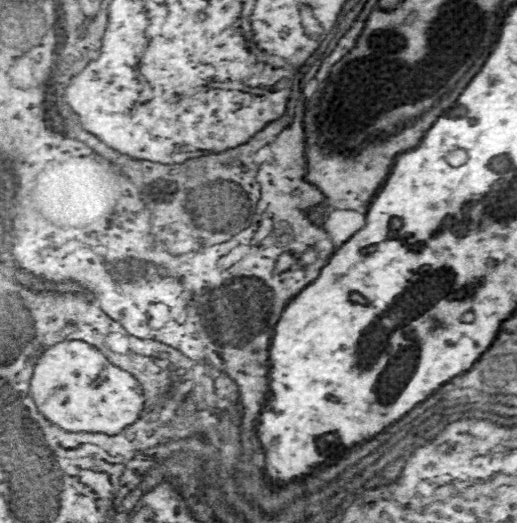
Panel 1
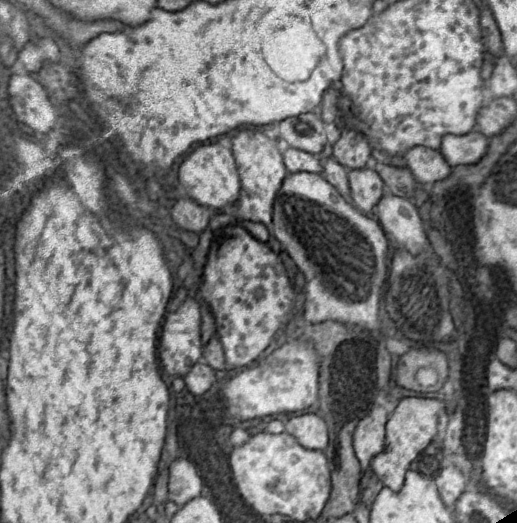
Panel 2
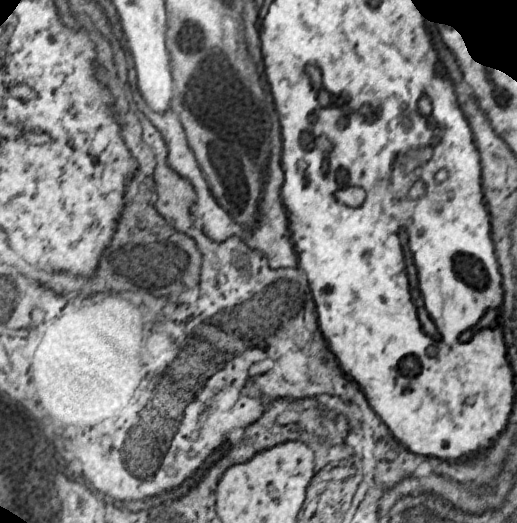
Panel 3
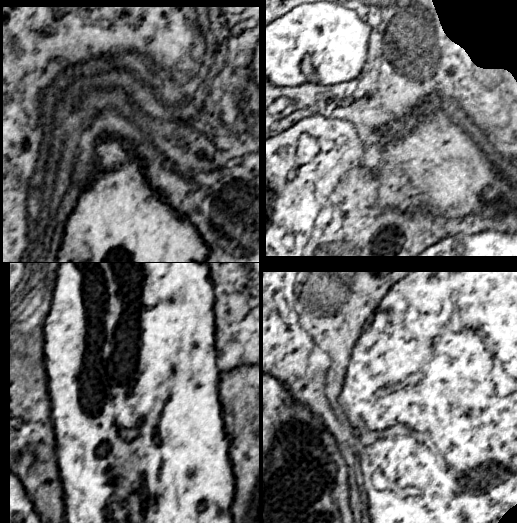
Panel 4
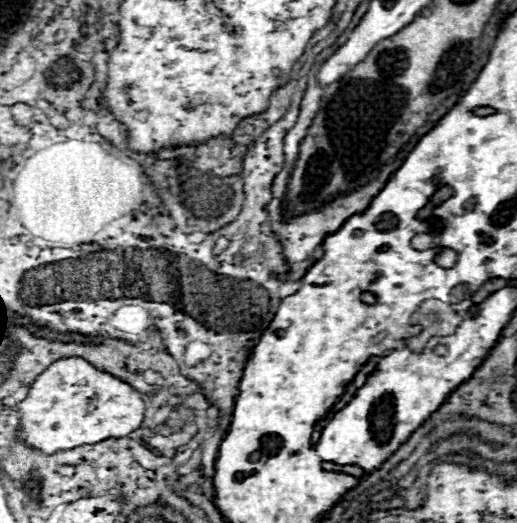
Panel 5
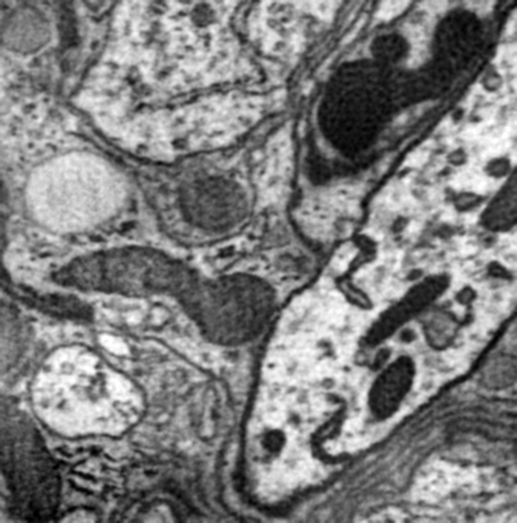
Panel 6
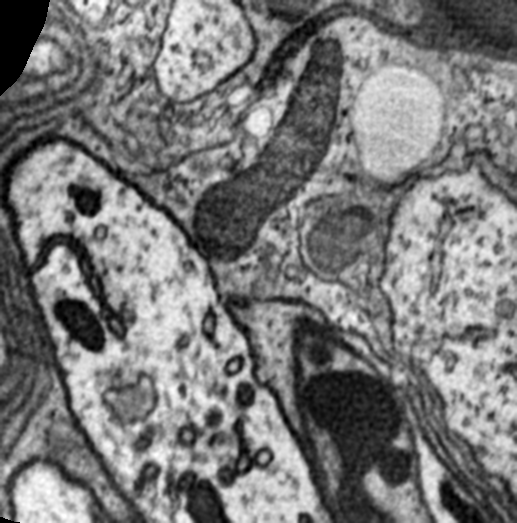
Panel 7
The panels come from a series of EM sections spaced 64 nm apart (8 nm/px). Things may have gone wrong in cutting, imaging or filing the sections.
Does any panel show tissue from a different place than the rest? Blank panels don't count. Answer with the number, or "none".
2

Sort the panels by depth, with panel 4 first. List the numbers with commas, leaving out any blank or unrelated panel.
4, 1, 6, 7, 5, 3

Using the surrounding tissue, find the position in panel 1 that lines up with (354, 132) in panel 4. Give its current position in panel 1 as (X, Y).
(110, 293)

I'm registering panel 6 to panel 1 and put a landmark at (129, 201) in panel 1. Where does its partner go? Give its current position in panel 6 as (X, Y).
(129, 201)

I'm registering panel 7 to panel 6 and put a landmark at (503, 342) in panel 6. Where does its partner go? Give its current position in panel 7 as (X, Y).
(87, 453)

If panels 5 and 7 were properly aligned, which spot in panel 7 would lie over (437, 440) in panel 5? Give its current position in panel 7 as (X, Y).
(23, 354)

